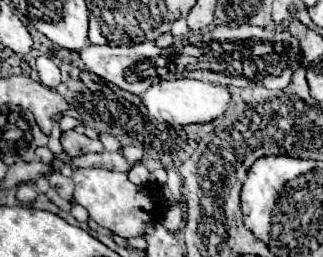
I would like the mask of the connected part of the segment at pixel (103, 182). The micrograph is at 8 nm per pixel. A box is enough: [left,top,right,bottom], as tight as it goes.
[73,168,161,238]

